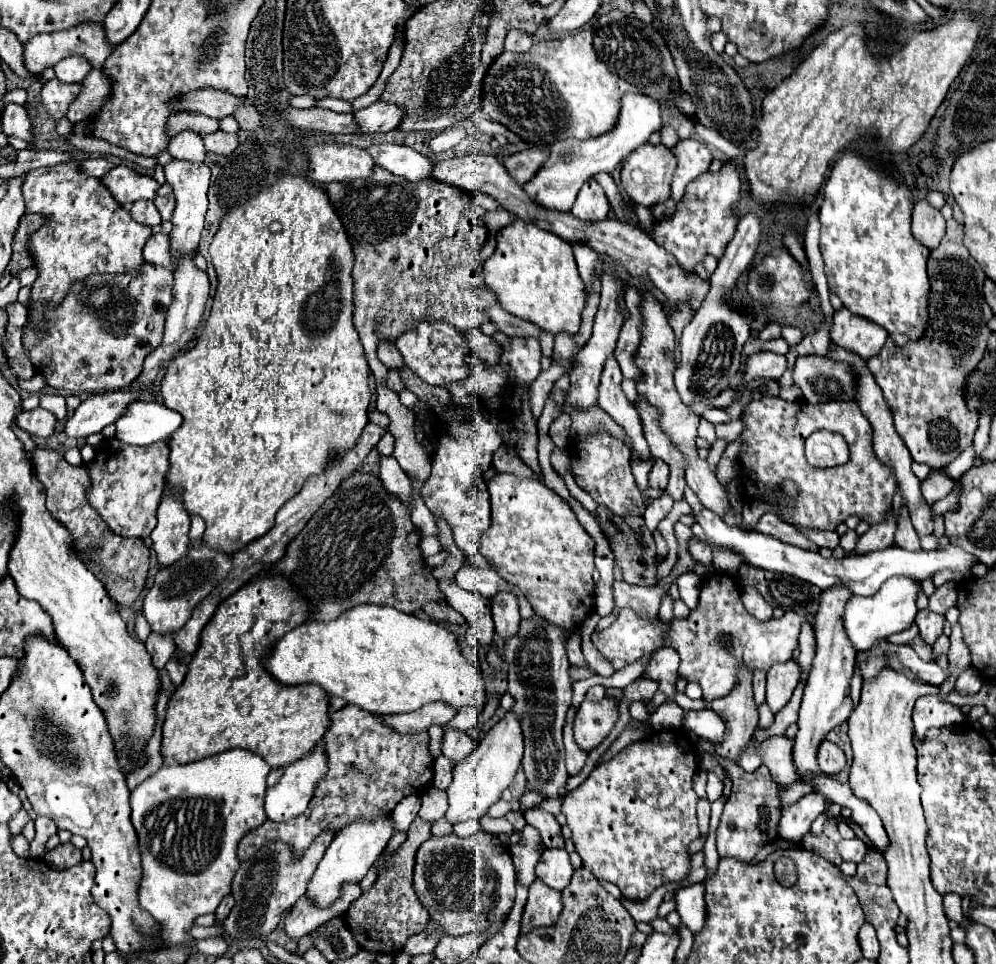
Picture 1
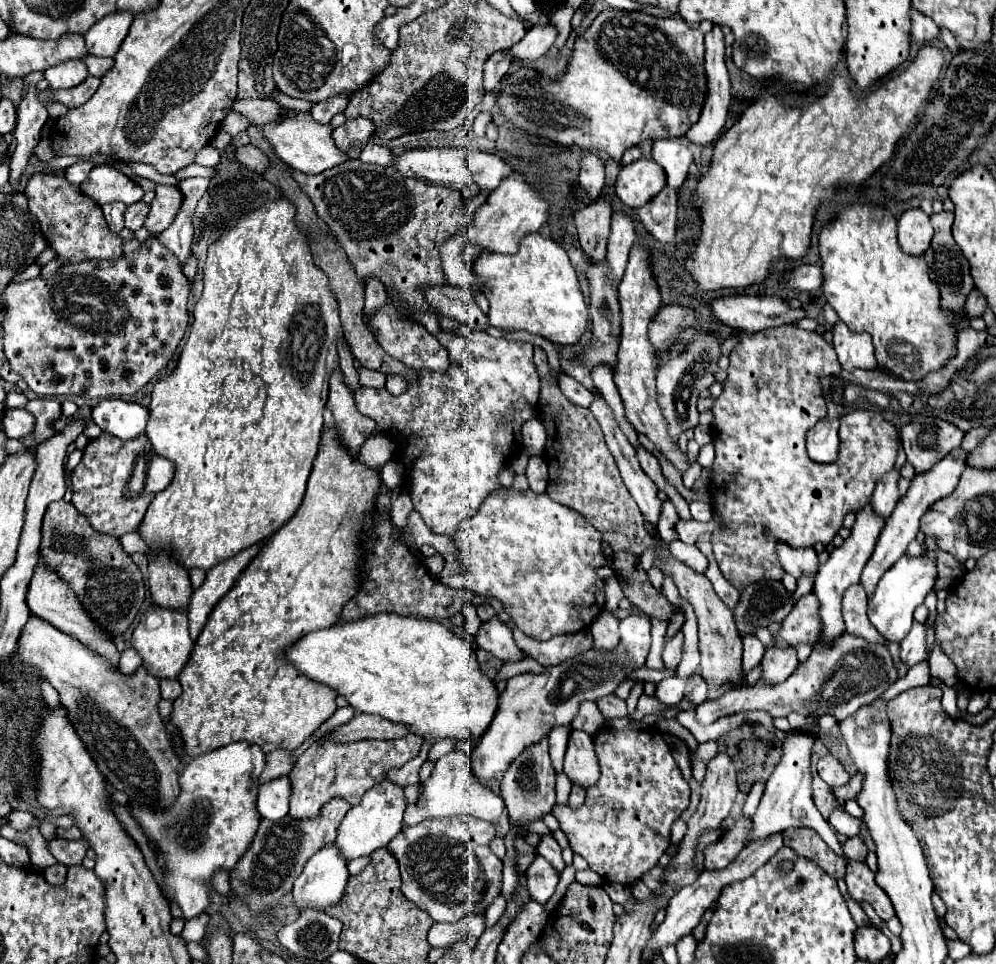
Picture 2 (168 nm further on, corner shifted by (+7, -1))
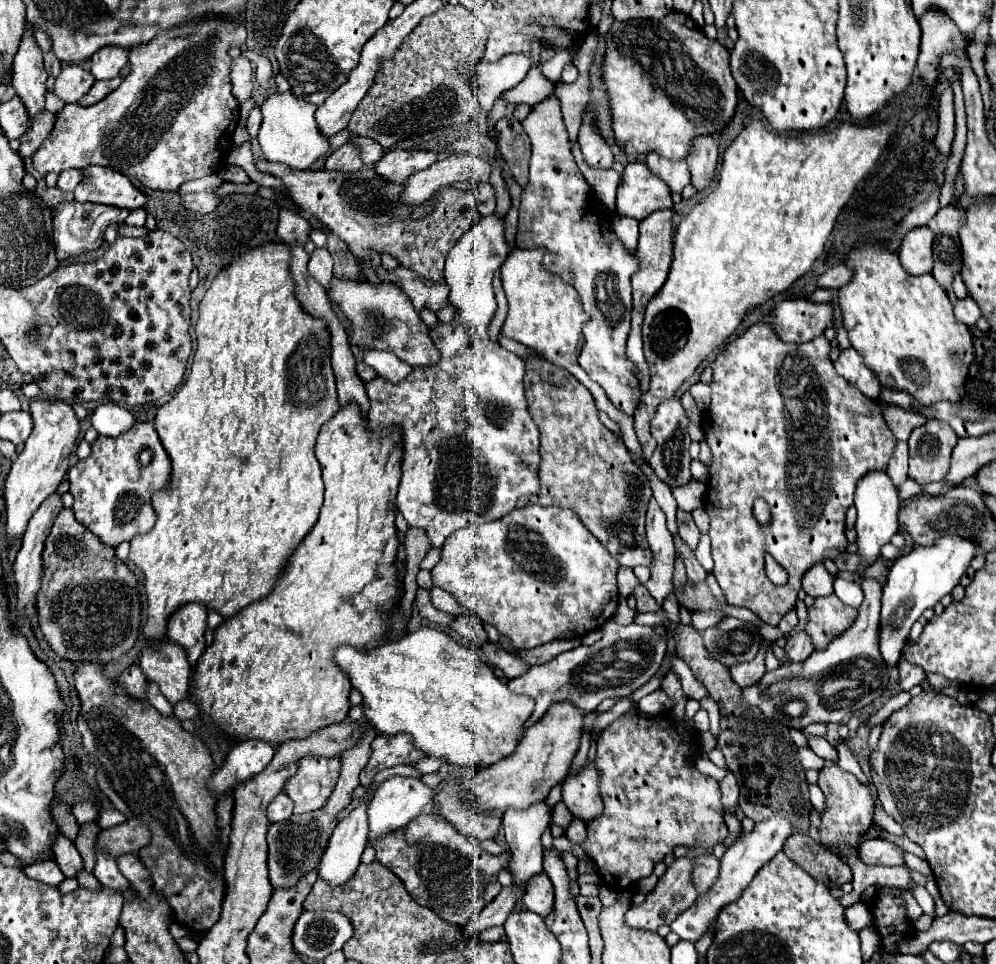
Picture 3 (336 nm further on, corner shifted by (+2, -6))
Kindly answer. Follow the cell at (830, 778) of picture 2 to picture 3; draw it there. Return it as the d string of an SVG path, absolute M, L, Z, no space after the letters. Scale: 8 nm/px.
M840 766L822 768L818 786L822 788L822 792L826 796L826 804L828 804L828 810L822 812L822 844L824 844L824 848L836 852L832 848L832 842L846 842L852 848L858 848L858 836L868 832L874 824L874 820L872 820L874 802L872 802L870 790L854 774L842 770Z

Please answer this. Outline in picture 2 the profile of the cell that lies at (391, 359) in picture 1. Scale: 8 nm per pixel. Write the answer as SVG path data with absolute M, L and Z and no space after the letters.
M369 277L367 289L365 289L365 321L369 321L369 317L371 317L369 313L383 307L383 303L387 303L387 301L389 301L389 297L387 297L385 285L379 279Z

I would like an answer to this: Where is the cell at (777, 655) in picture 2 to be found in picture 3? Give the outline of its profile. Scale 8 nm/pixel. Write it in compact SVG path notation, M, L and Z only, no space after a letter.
M798 632L798 634L792 634L788 636L788 642L786 642L786 658L790 664L796 664L796 662L804 662L812 652L812 642L808 640L808 636L804 636L804 632Z

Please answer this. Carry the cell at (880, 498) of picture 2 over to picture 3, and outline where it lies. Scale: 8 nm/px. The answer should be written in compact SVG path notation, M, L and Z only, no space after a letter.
M898 442L896 452L892 454L892 464L888 464L886 474L894 482L896 488L900 488L908 480L908 444Z

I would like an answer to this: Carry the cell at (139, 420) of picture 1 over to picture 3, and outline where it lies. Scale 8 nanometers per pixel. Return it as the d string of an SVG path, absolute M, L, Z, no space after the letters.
M100 404L92 414L92 426L100 436L120 436L136 426L136 416L118 404Z

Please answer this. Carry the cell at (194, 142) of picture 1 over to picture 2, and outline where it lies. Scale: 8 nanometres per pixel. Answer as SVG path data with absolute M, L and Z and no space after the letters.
M207 145L203 147L199 153L197 153L197 159L195 159L199 165L207 165L207 167L215 167L217 163L221 163L221 155L219 151L213 147L213 145Z

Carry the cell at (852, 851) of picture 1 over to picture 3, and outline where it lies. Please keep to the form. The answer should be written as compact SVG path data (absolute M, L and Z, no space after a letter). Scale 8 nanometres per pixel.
M872 838L860 844L860 860L868 866L900 866L904 864L902 852L892 842Z

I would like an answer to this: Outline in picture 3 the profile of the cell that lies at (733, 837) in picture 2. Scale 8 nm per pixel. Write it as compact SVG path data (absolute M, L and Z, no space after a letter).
M714 854L698 856L694 868L694 884L698 892L712 888L712 884L718 880L718 874L720 874L720 860L714 858Z

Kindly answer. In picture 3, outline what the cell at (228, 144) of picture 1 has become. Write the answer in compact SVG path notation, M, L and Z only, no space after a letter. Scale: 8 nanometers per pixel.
M258 160L256 168L282 180L290 200L300 204L324 226L334 230L334 234L348 244L350 252L356 258L368 260L370 252L390 254L398 260L400 266L414 270L418 276L432 282L444 280L442 270L446 254L456 244L456 240L480 218L472 192L444 186L432 196L432 212L428 212L426 218L414 220L412 212L416 210L416 206L402 202L400 198L404 186L388 182L374 168L362 168L358 172L296 172L286 164L274 164L268 160Z

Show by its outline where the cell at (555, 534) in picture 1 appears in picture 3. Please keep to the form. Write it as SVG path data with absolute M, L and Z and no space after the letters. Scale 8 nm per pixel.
M528 504L524 508L514 508L500 520L452 532L442 546L440 562L432 570L432 582L450 592L466 610L496 626L518 650L530 650L560 638L582 638L588 632L602 628L614 616L618 606L618 566L620 564L592 536L592 532L584 528L572 510Z

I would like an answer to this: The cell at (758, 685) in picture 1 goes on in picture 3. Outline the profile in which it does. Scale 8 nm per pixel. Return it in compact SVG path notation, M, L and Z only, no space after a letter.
M698 508L692 511L694 522L702 534L707 534L709 531L710 519L704 508Z

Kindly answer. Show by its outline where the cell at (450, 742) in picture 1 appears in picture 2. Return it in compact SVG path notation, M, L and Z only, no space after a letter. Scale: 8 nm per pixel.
M451 751L435 763L431 777L423 783L421 799L417 799L417 803L407 807L403 827L417 825L431 817L453 817L453 815L469 815L495 823L501 817L503 809L505 809L503 799L495 795L491 789L485 789L481 783L475 783L475 779L471 777L469 757L463 751Z

